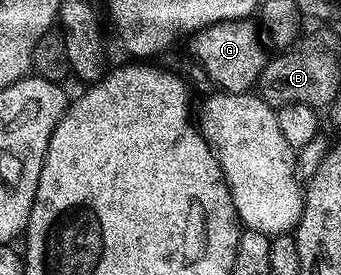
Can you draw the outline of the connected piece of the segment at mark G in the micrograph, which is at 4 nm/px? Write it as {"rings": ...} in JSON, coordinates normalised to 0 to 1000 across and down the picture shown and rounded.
{"rings":[[[751,73],[645,76],[601,105],[581,105],[551,149],[569,215],[589,233],[592,258],[636,305],[628,313],[639,327],[663,338],[724,338],[751,313],[783,218],[783,164]]]}

